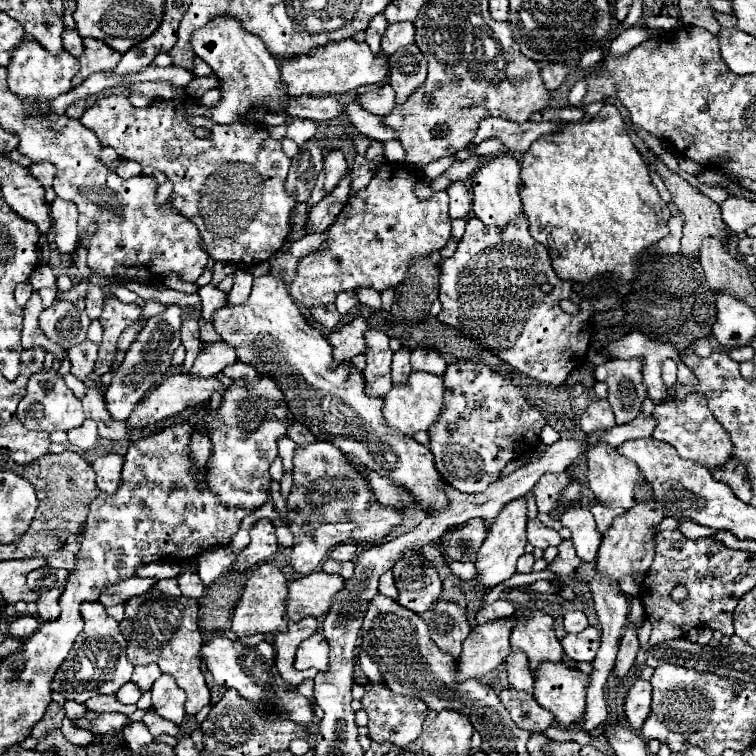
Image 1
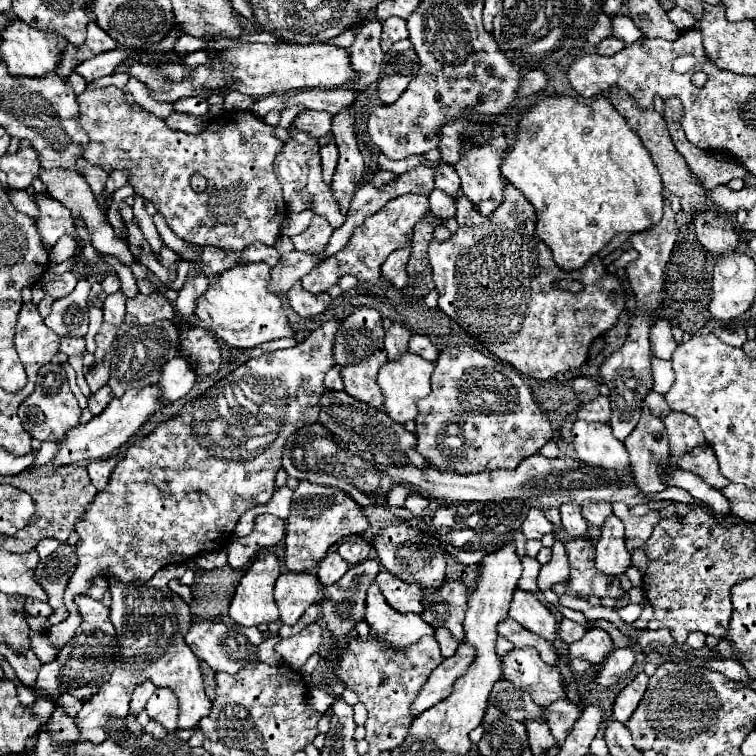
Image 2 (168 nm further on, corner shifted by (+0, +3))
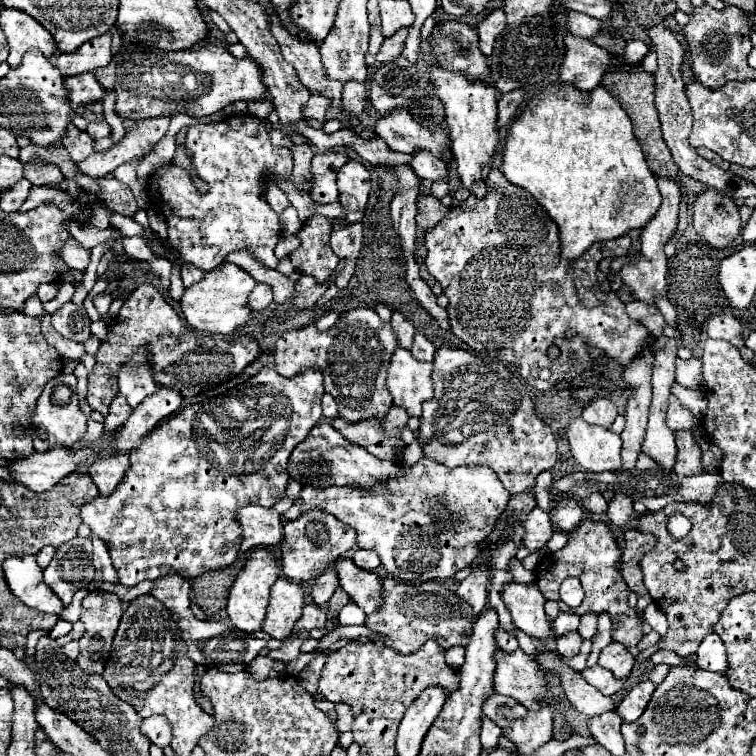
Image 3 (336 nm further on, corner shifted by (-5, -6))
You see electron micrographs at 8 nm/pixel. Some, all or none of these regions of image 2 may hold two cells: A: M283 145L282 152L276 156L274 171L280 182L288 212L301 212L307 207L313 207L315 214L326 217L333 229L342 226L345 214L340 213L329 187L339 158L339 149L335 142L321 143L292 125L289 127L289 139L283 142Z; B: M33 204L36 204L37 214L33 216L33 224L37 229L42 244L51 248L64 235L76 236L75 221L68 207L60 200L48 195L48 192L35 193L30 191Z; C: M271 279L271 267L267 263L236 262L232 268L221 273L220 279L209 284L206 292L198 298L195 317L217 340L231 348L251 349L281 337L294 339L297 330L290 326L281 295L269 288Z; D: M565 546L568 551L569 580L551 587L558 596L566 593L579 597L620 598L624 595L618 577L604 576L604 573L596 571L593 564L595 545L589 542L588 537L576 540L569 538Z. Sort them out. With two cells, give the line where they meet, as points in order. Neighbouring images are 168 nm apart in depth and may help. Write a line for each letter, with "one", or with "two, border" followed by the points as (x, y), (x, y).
A: two, border (321, 143), (319, 149), (320, 173), (322, 180), (328, 184)
B: one
C: one
D: one

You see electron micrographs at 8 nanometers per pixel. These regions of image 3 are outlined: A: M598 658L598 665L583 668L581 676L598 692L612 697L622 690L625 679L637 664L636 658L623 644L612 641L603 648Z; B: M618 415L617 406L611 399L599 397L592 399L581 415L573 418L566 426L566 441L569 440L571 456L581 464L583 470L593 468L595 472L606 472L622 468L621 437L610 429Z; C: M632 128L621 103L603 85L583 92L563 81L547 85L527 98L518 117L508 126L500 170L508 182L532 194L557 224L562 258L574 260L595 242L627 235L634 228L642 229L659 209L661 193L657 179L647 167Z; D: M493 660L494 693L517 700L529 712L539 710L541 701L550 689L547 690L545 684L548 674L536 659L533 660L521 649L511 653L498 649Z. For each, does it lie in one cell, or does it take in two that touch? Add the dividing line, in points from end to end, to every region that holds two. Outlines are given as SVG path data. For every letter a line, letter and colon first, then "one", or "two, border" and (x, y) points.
A: two, border (598, 665), (608, 669), (615, 677), (624, 679)
B: two, border (579, 416), (589, 423), (609, 428)
C: one
D: one

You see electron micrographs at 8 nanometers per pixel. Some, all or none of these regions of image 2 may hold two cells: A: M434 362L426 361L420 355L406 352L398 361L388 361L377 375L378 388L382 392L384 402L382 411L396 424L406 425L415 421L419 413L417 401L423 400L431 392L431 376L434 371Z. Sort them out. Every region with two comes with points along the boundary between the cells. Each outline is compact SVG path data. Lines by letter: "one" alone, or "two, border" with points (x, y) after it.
A: one

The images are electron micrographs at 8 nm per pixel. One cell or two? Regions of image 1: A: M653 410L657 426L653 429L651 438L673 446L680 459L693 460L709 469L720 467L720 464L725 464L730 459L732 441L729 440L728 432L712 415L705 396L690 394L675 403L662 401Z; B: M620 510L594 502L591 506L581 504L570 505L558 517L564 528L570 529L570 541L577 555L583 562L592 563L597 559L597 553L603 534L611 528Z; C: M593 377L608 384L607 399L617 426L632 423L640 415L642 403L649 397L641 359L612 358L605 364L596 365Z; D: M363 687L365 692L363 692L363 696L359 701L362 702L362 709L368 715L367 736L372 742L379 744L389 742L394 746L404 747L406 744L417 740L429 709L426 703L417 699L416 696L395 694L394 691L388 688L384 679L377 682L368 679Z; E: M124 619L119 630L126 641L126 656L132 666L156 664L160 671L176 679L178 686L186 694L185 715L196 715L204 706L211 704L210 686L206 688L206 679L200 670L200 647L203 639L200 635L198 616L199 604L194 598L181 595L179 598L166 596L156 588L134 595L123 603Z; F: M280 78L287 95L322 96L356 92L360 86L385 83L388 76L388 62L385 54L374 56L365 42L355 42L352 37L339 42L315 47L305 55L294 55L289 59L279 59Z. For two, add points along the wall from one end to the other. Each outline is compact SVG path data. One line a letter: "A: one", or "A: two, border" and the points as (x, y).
A: one
B: two, border (589, 507), (588, 509), (593, 516), (595, 528), (602, 535)
C: one
D: one
E: one
F: one

